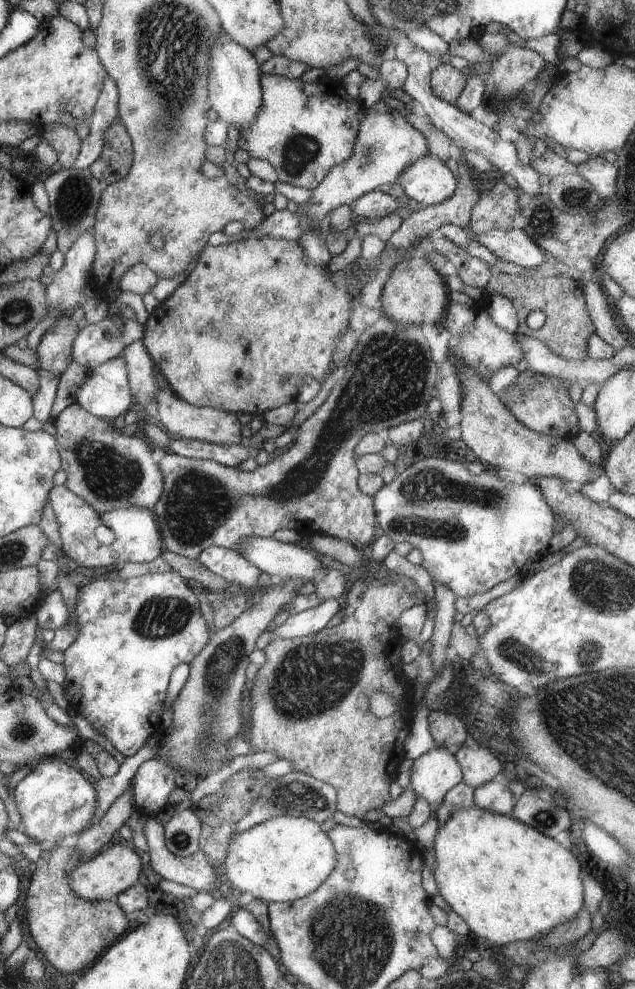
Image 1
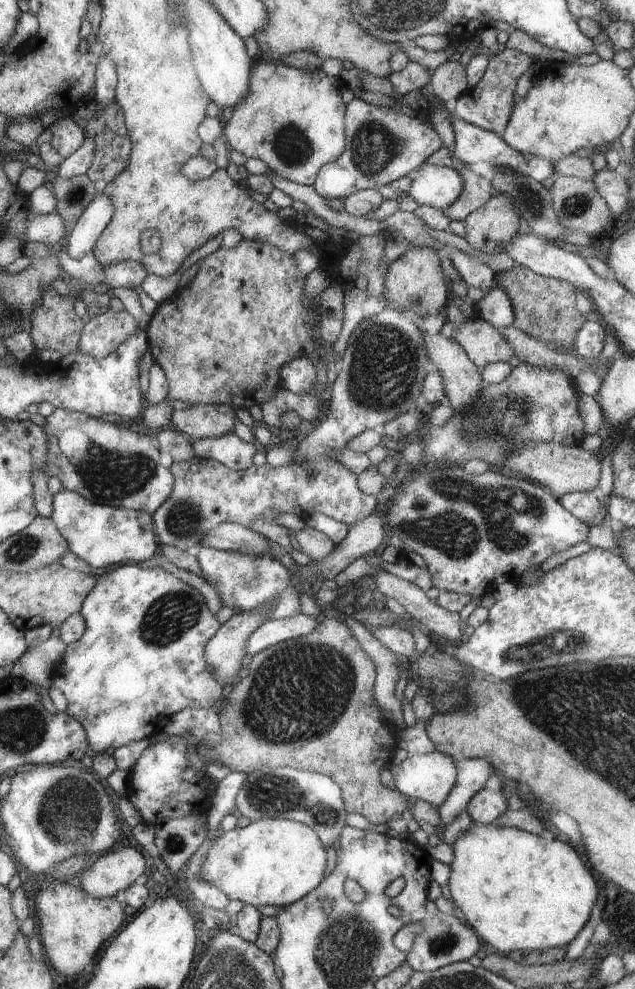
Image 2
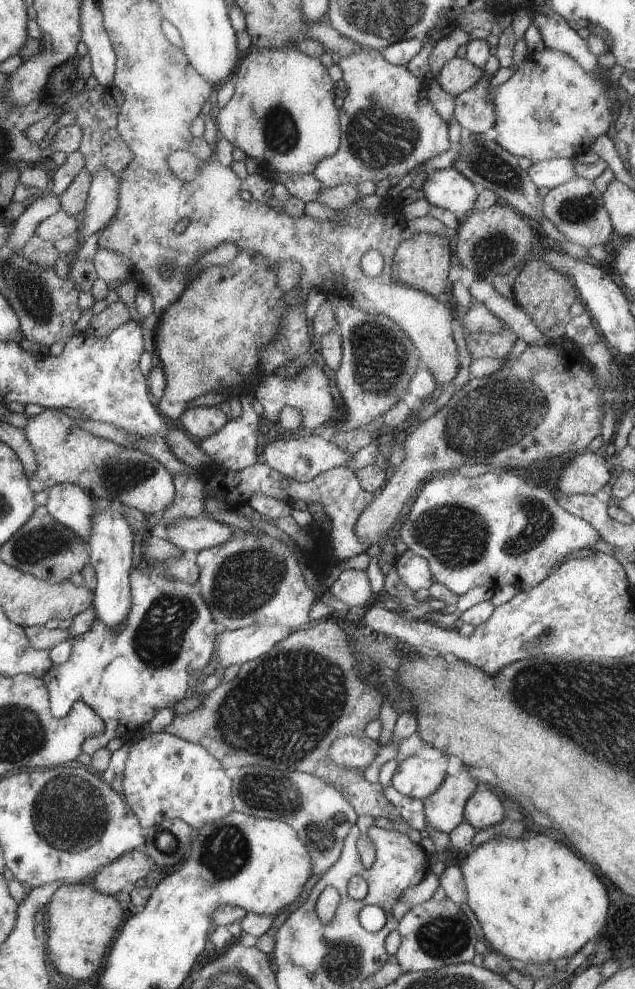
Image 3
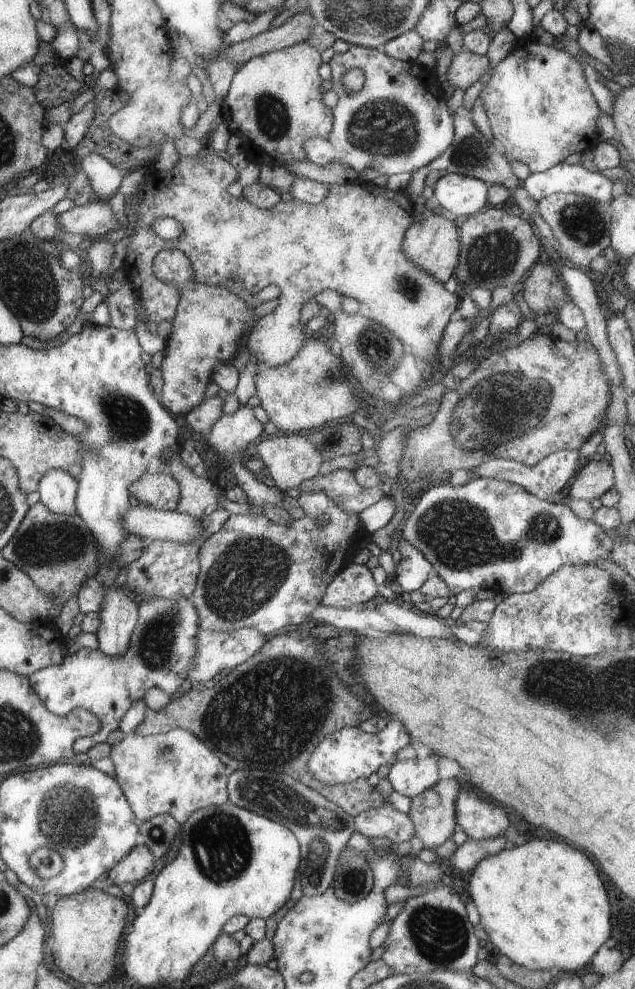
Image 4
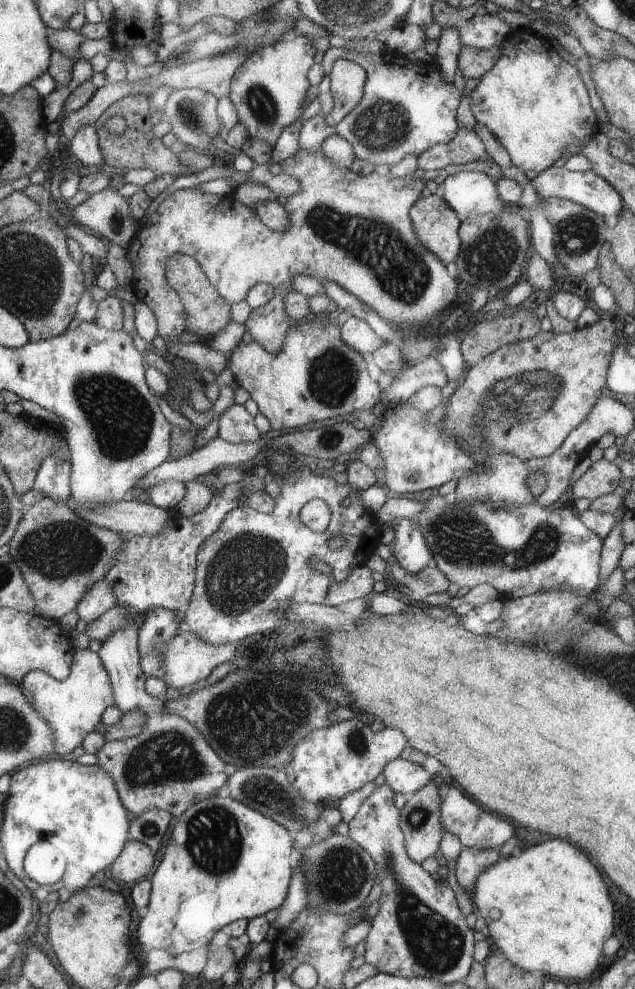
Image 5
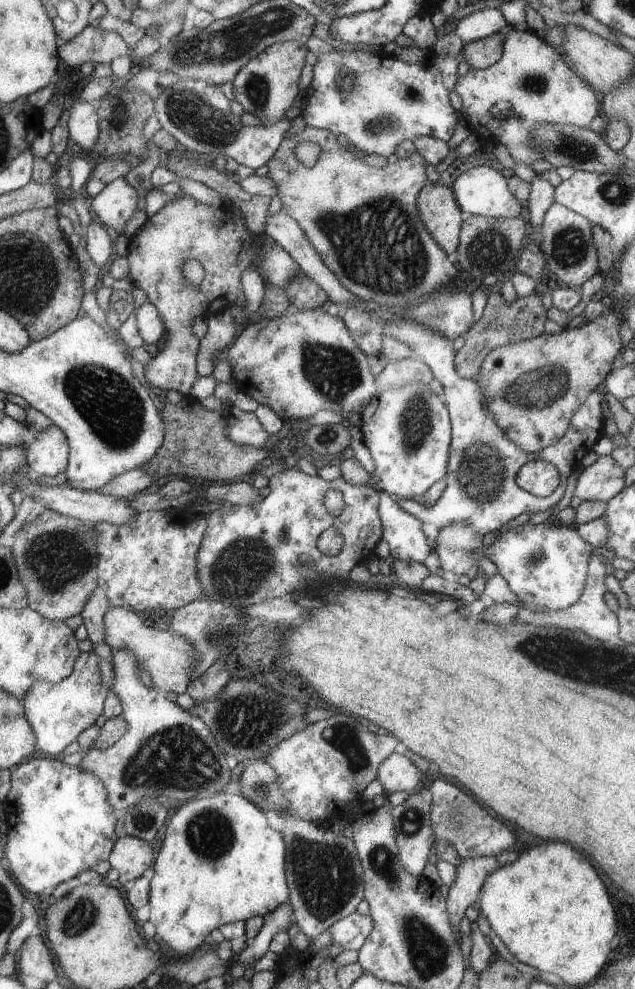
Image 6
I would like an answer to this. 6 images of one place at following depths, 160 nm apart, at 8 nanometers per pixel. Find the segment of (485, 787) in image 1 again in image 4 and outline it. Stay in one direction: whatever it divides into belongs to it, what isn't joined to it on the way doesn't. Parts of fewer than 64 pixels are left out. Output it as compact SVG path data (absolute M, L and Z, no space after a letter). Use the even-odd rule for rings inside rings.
M461 788L455 811L458 828L474 840L502 836L510 826L508 814L500 806L480 798L472 790Z

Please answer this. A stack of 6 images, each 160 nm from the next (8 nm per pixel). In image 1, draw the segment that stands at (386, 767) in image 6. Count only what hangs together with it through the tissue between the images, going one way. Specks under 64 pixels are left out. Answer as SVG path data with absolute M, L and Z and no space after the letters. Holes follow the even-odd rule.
M436 746L432 750L426 751L422 756L414 759L411 768L411 781L409 786L415 794L424 798L431 804L433 812L442 802L444 795L463 780L463 770L461 764L453 755L452 749Z

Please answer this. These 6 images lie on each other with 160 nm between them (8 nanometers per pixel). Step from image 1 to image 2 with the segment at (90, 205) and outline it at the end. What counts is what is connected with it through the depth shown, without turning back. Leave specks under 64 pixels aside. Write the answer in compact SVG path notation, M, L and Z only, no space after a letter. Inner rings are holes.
M87 175L64 178L56 177L52 182L52 192L57 200L56 212L65 221L65 238L59 247L66 247L66 240L85 208L98 196L95 184Z

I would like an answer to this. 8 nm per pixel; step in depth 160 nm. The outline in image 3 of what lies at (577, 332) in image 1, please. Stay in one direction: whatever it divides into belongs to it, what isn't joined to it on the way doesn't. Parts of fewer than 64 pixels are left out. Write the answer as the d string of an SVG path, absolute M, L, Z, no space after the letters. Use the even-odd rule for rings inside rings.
M539 258L525 262L514 282L513 300L532 318L538 330L544 333L558 322L565 324L570 318L569 308L580 299L572 281Z

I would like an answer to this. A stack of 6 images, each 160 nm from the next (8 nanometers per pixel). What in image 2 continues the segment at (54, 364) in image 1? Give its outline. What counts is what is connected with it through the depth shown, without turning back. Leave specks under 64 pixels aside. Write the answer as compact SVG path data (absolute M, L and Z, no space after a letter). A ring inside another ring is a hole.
M48 288L34 309L28 331L38 350L50 348L62 357L77 350L84 322L76 316L75 302L68 297L58 296L53 288Z

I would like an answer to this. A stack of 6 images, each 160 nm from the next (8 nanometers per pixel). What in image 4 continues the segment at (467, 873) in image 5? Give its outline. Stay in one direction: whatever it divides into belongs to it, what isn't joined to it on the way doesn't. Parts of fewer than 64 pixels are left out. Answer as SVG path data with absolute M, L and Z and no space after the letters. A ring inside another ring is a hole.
M504 835L482 840L468 838L449 856L449 860L456 870L470 872L479 860L486 858L486 855L504 850L504 844L506 844Z

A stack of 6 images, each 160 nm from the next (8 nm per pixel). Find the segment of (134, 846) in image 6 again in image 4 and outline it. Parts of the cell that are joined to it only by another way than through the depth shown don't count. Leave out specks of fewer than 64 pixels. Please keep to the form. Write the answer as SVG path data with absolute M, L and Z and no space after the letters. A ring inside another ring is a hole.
M138 845L122 861L105 875L104 880L109 884L116 884L130 888L132 882L144 880L154 870L154 856L146 845Z

